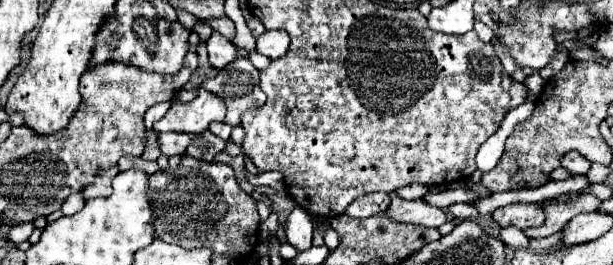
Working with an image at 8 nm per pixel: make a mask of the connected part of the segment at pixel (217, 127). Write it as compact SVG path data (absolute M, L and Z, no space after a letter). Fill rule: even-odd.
M211 122L211 126L209 126L209 130L215 134L215 136L219 136L219 138L223 138L225 142L229 140L229 136L231 136L231 126L229 124L225 124L225 122Z

